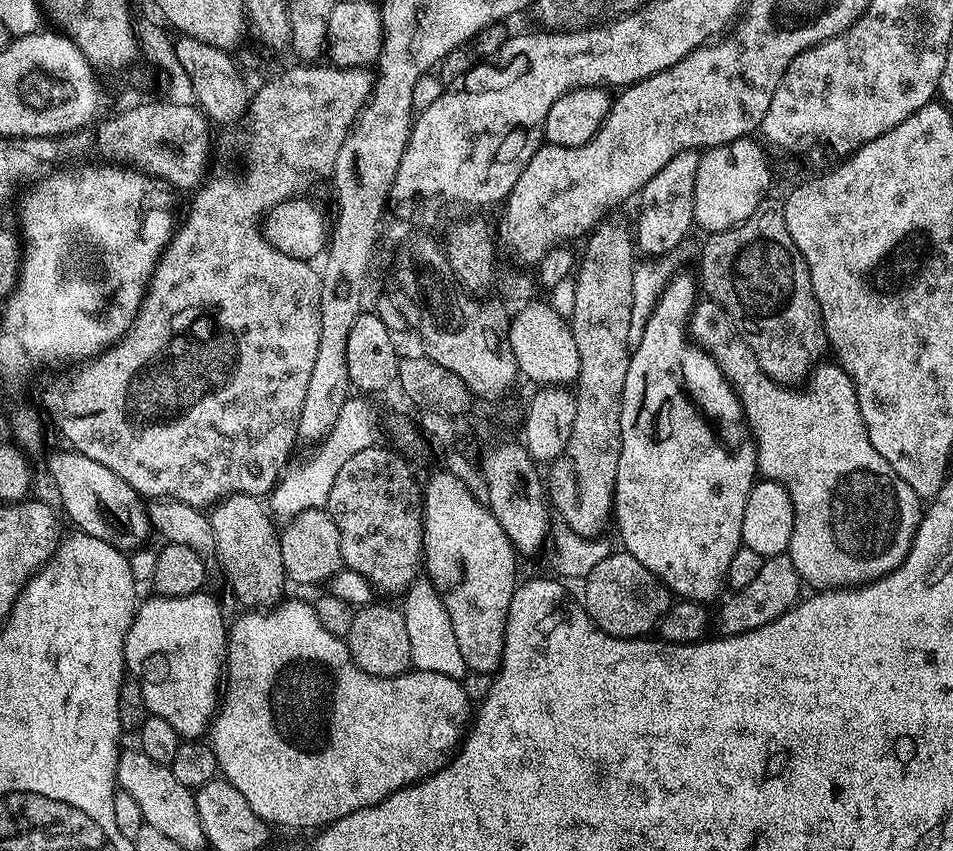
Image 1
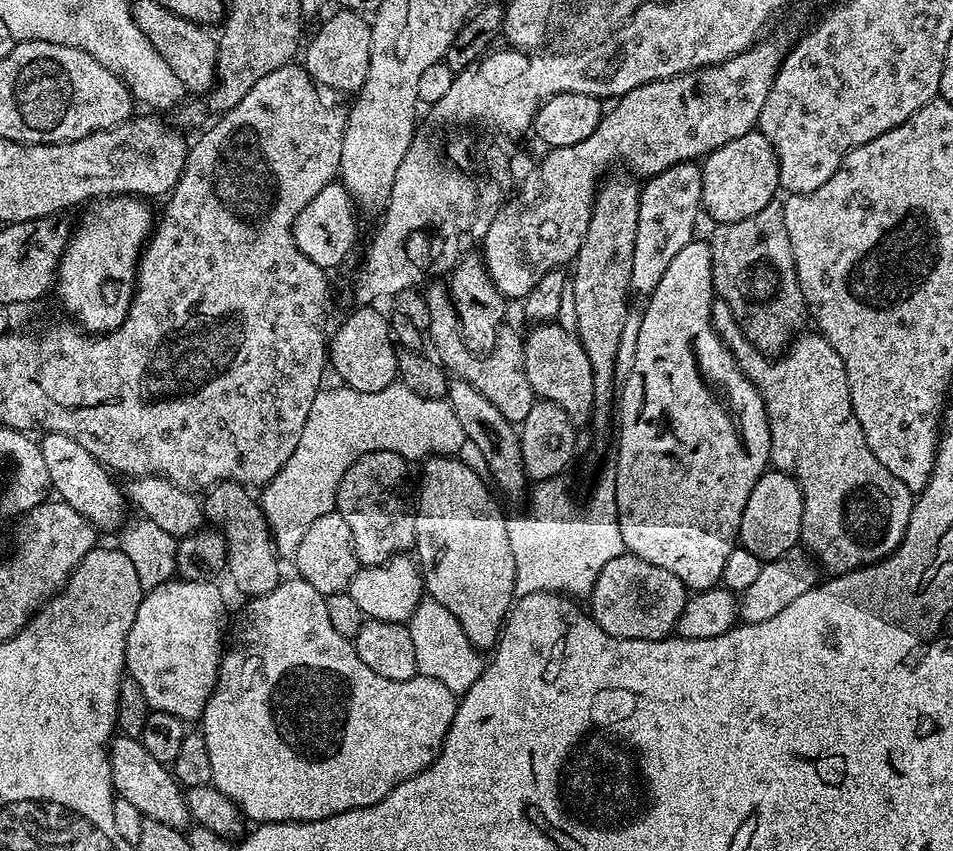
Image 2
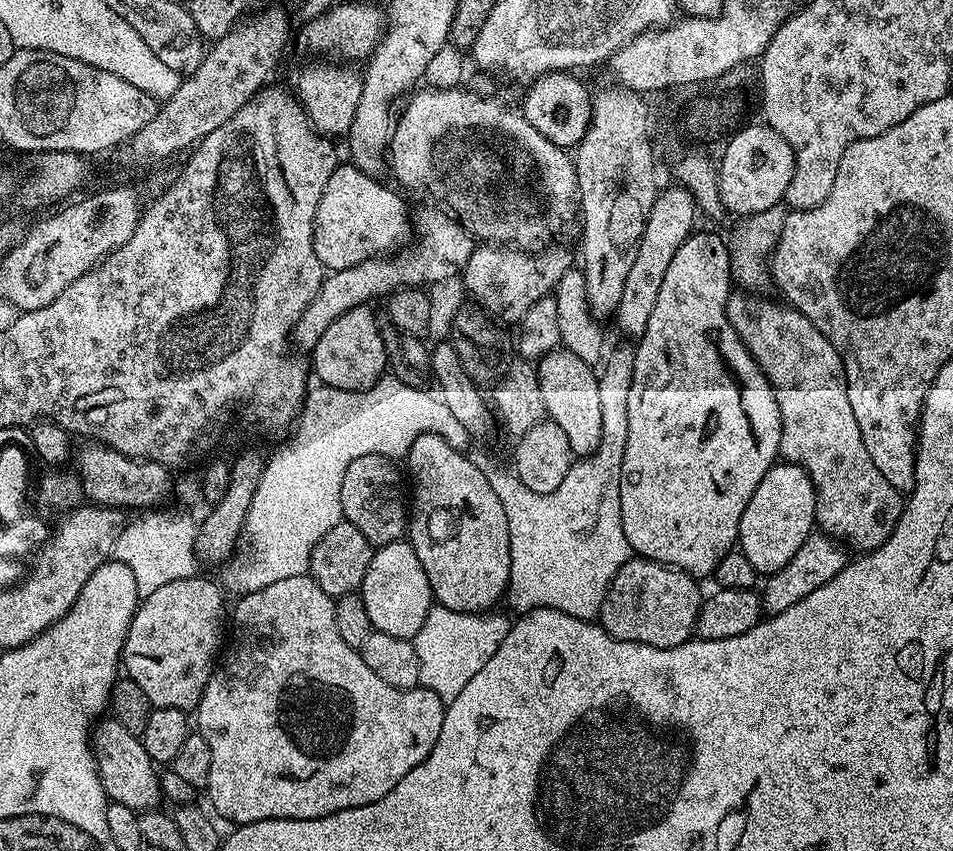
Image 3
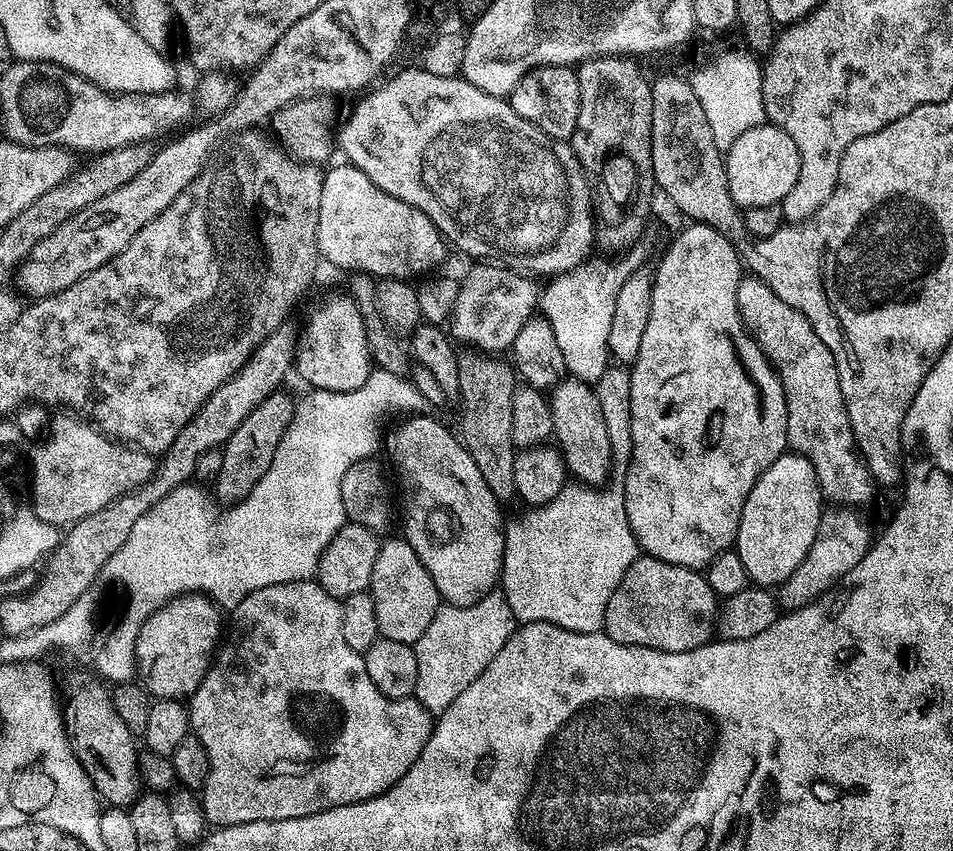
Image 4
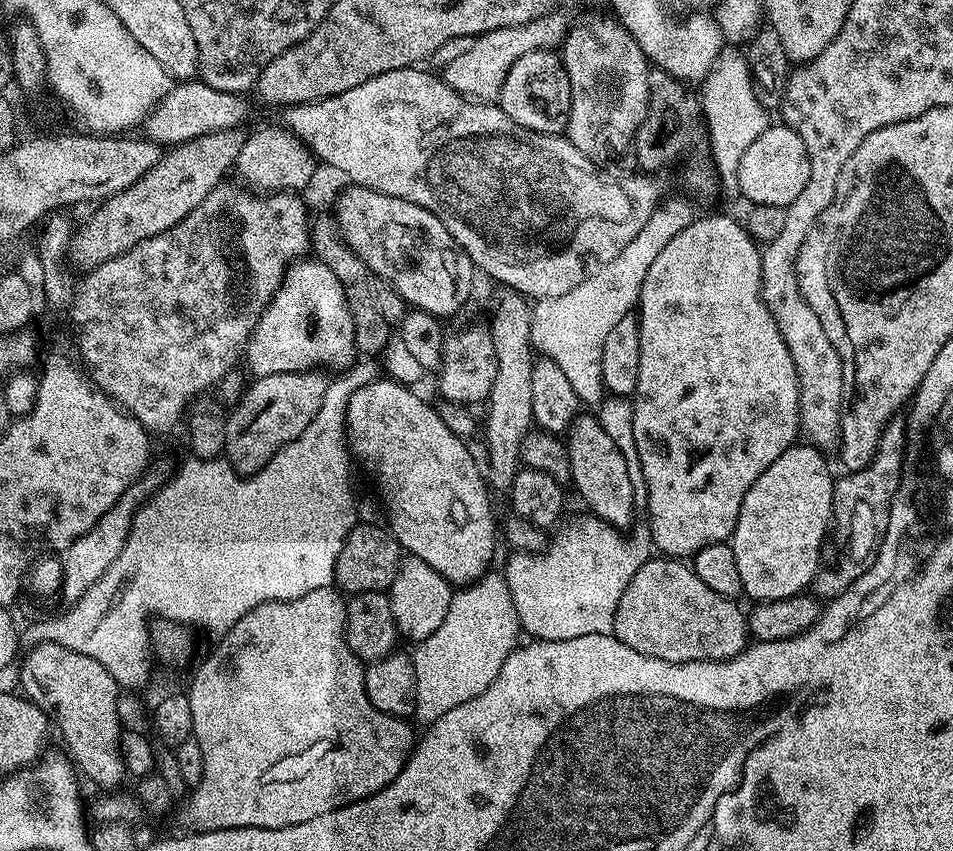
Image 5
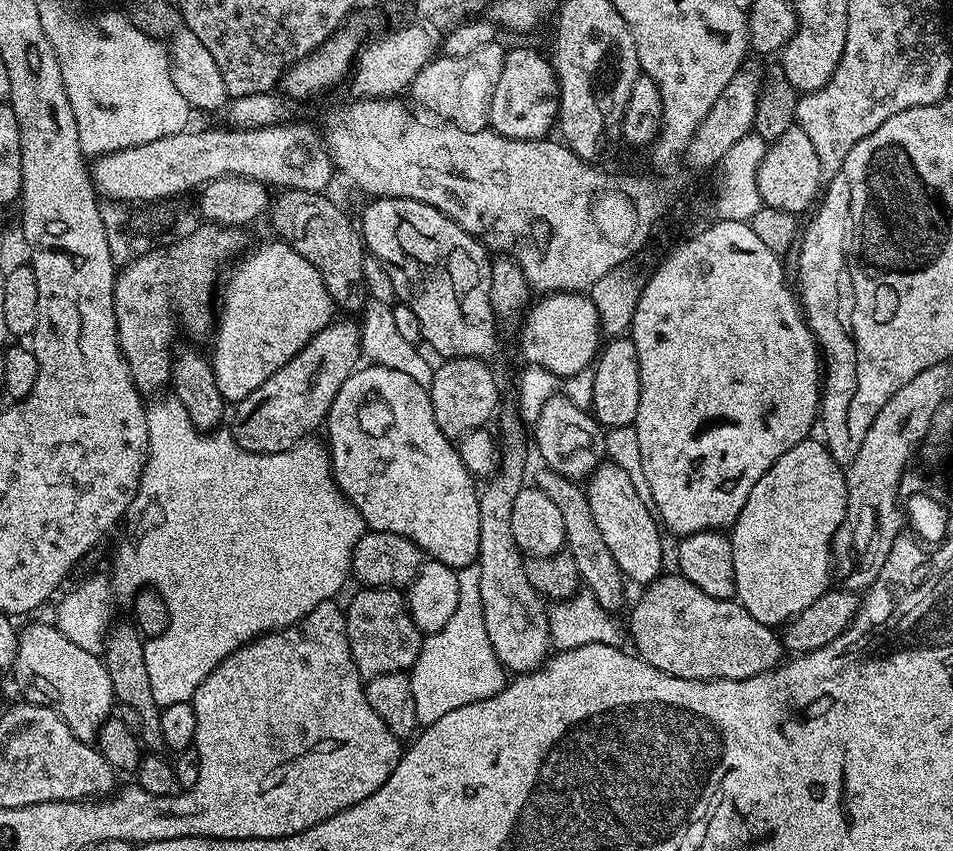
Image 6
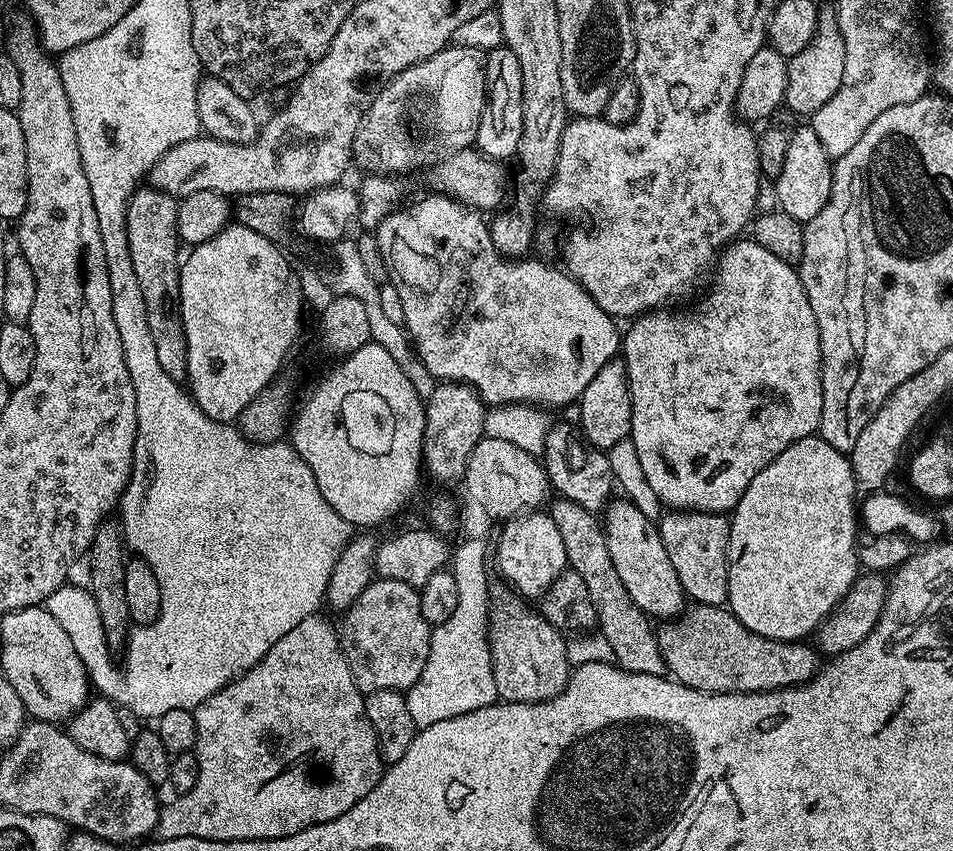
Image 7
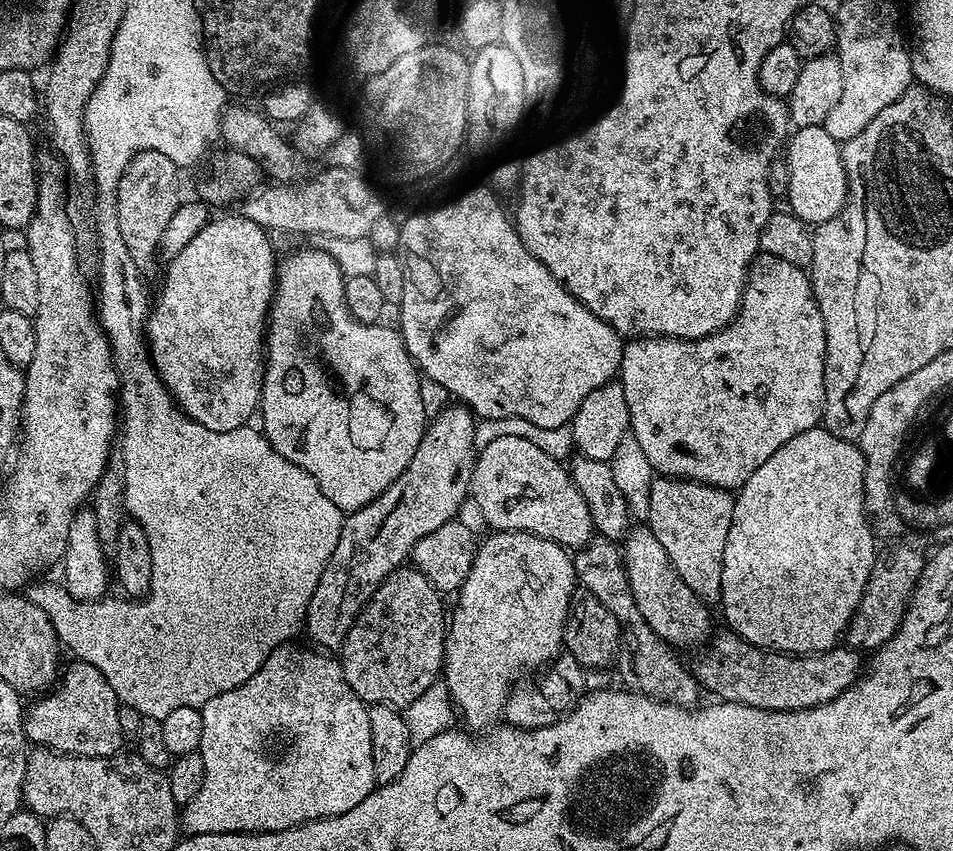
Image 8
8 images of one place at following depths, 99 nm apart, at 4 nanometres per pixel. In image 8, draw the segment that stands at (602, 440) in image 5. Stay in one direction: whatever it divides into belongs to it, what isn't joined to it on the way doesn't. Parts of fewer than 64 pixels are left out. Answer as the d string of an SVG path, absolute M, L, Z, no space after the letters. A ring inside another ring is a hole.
M646 526L636 527L624 537L622 555L630 590L634 590L634 602L638 602L638 611L642 613L642 618L646 618L650 630L654 630L658 638L673 648L695 649L703 645L713 631L712 620L708 617L709 605L699 600L694 590L690 590L690 586L678 578L678 570L674 570L666 549L659 544L658 538L654 538L652 531Z

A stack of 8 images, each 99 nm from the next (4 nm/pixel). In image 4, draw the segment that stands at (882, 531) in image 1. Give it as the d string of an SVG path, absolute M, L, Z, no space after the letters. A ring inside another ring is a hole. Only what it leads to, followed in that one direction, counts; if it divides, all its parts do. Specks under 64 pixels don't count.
M748 274L741 279L736 301L748 331L759 341L784 386L788 448L812 463L820 491L829 501L858 506L862 500L870 499L874 481L856 451L856 439L842 398L838 366L826 342L818 338L814 326L810 326L802 313L794 310L794 306L786 306L786 302L757 276Z

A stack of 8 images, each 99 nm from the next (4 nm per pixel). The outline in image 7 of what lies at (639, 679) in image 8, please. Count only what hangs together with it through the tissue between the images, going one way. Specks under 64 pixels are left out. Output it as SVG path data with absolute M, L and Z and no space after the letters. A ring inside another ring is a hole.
M563 498L551 501L550 514L558 530L562 530L568 568L576 571L586 582L590 592L590 602L596 611L599 635L604 636L606 642L610 642L615 663L628 672L665 675L666 667L656 641L653 621L641 608L634 606L634 598L626 594L626 586L622 586L622 578L618 578L618 570L614 570L614 562L610 558L610 546L606 546L603 523L582 506Z

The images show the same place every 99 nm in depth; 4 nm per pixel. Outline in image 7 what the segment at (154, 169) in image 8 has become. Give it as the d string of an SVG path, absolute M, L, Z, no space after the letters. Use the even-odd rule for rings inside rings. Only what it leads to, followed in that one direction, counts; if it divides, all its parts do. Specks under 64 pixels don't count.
M137 187L128 199L126 238L130 246L130 262L134 262L134 274L138 274L138 286L146 302L146 322L154 338L154 350L158 350L158 362L162 362L162 370L166 370L170 378L183 381L188 367L186 338L180 321L182 241L176 232L177 203L177 197L160 188Z

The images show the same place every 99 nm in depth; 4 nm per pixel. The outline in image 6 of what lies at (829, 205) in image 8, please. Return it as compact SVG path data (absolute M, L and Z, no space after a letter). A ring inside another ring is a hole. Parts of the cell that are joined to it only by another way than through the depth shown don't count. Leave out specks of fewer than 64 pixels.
M799 126L790 127L765 147L764 157L758 165L756 185L763 207L797 214L802 214L811 204L812 198L821 193L822 177L818 166L818 154L814 151L814 142L806 138Z

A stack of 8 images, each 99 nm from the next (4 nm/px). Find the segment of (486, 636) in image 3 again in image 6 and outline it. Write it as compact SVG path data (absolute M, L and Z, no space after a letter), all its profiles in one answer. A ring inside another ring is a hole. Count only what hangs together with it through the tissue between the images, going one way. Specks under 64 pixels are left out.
M479 563L468 564L465 568L459 569L457 578L459 597L454 614L442 629L423 637L418 658L410 669L414 707L418 709L420 726L438 722L438 718L450 714L450 710L458 710L458 706L470 706L474 702L494 698L494 694L502 691L506 683L506 670L498 662L494 646L490 646L490 634L486 634L486 618L482 618L482 590L478 590L478 582L482 582Z

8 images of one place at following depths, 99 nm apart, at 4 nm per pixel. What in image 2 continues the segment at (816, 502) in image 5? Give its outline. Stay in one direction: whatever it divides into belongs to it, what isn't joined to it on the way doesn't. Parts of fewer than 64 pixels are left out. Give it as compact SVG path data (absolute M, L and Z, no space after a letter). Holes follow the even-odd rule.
M765 470L754 490L750 490L746 510L742 510L739 547L750 550L750 554L762 562L777 560L782 554L793 551L800 544L803 505L802 490L794 478L785 472Z

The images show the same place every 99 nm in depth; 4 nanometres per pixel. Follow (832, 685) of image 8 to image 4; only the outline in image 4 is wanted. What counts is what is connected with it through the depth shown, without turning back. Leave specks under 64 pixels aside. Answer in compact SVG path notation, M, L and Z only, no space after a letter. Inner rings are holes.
M641 554L636 557L630 570L626 570L622 582L618 582L618 590L610 594L610 602L606 602L606 618L602 631L605 636L614 638L614 642L663 652L685 652L709 643L717 628L718 597L714 590L710 590L707 575L694 568L674 566L670 562Z

